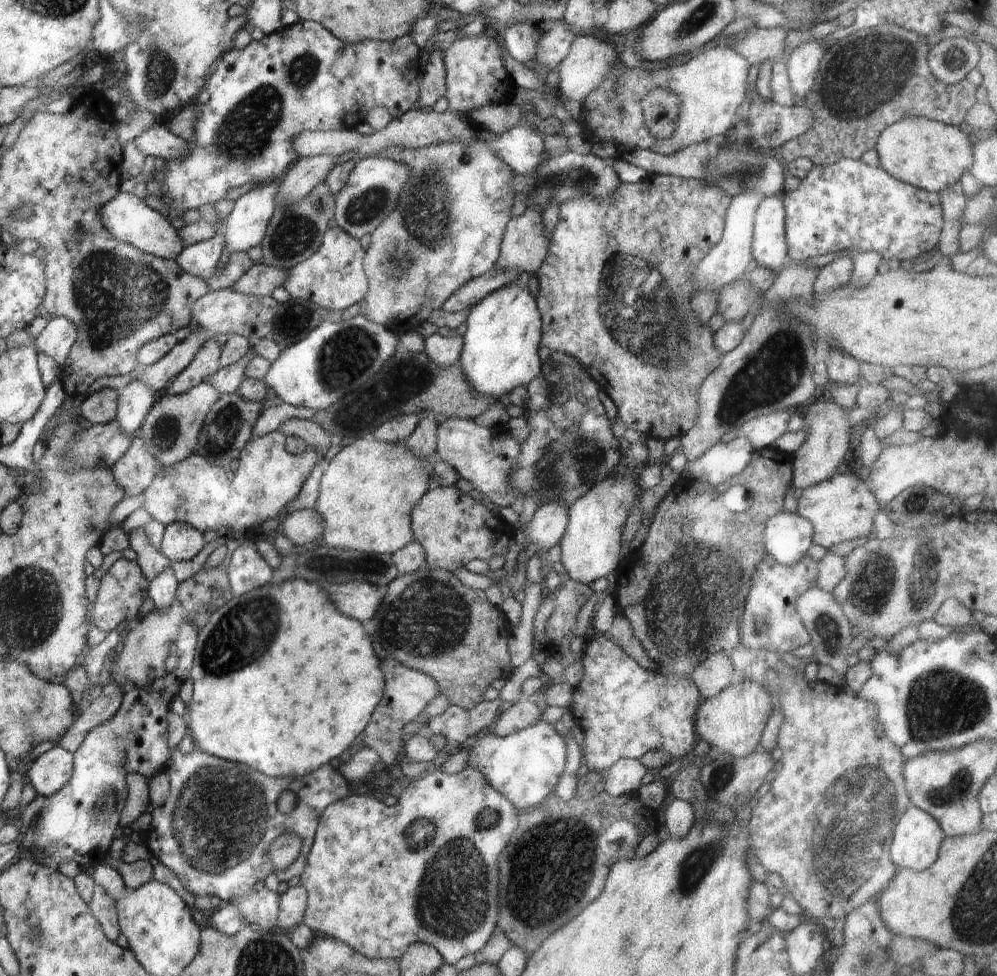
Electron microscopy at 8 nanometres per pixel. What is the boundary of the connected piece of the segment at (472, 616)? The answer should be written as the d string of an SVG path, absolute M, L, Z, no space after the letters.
M424 567L411 573L400 574L400 576L396 577L388 586L386 586L386 594L383 596L382 606L380 606L378 612L376 612L374 624L376 624L374 640L378 640L380 646L382 646L392 658L396 658L398 662L402 662L402 664L408 666L409 669L416 669L434 677L439 684L440 693L445 694L452 705L458 705L465 711L474 708L483 700L483 694L489 688L490 683L493 680L496 680L497 678L503 678L505 681L508 680L511 670L513 669L510 662L511 658L507 651L507 642L511 637L513 629L510 622L506 620L500 607L493 605L486 599L486 593L483 590L476 590L464 586L462 581L452 571Z

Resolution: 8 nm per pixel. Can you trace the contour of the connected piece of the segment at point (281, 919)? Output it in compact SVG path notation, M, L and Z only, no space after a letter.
M301 885L290 887L279 900L278 929L290 932L303 922L307 907L307 890Z

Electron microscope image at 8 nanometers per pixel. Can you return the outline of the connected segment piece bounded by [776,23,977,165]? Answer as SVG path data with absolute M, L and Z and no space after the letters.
M890 23L859 30L828 47L819 62L812 88L806 92L802 100L802 104L813 114L811 129L801 137L784 143L776 151L781 161L787 164L800 156L806 156L814 165L831 165L846 157L860 159L864 152L875 148L879 134L887 126L897 123L904 117L930 117L947 125L959 127L965 122L966 113L976 100L977 86L968 84L966 79L966 89L963 90L959 83L949 85L938 80L931 73L927 63L931 48L925 36Z

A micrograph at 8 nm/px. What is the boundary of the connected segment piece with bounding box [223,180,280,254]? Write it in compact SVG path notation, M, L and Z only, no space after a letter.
M276 180L258 185L235 200L227 228L223 231L224 249L228 249L229 254L247 251L262 242L277 205L279 184L280 180Z

